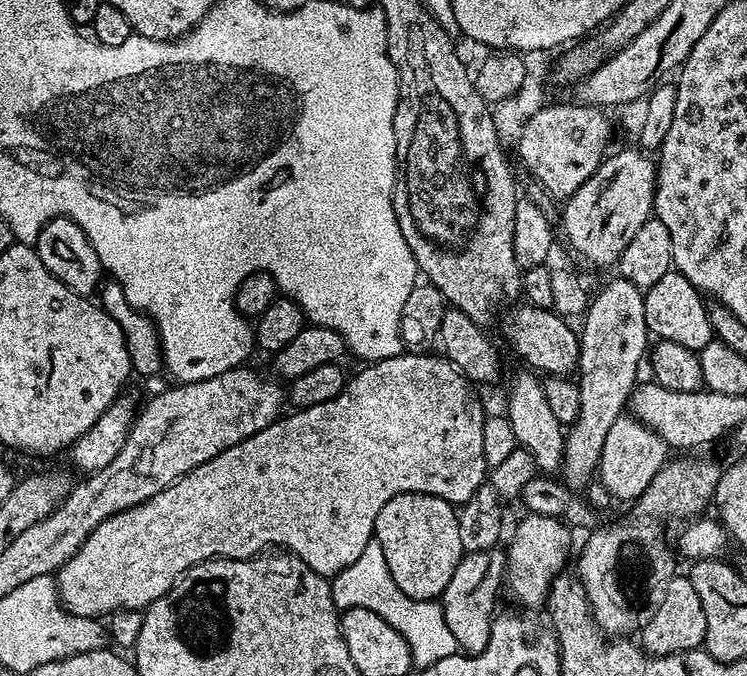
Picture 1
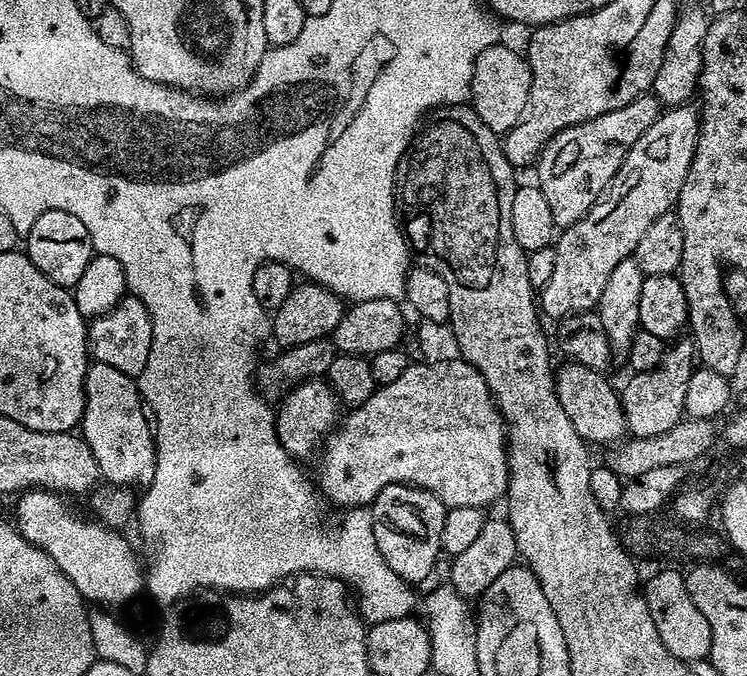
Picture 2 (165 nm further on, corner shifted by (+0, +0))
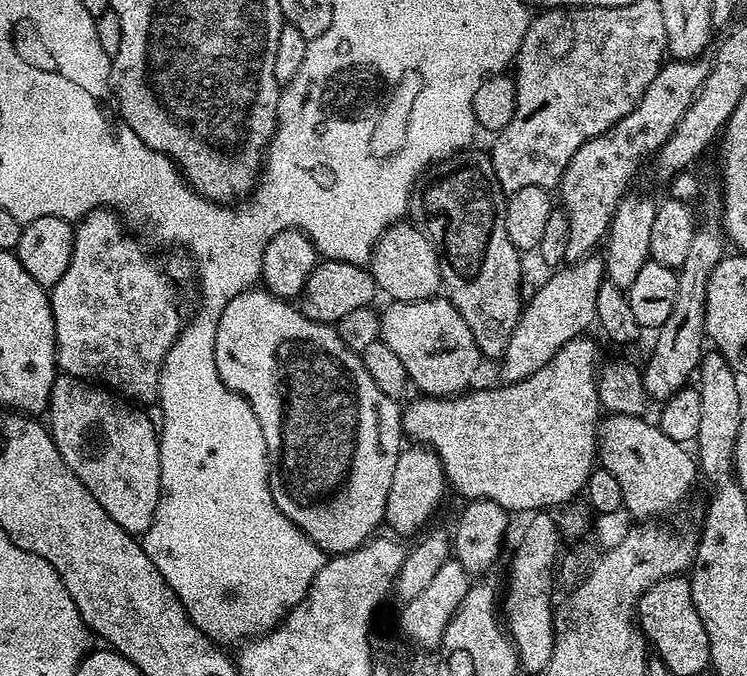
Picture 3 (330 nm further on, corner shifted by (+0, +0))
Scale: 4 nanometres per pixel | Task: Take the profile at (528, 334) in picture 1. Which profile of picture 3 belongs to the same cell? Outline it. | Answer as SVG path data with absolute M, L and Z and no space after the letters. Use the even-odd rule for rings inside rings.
M608 414L600 421L600 430L598 433L598 464L599 467L610 470L610 474L614 474L614 478L618 478L618 486L622 486L622 498L624 499L624 508L627 509L629 515L640 522L652 522L657 518L664 518L667 512L672 512L688 495L692 492L692 487L696 484L696 472L698 476L698 460L685 445L674 442L674 438L666 438L666 434L662 434L659 423L648 421L644 416L627 416L626 414Z

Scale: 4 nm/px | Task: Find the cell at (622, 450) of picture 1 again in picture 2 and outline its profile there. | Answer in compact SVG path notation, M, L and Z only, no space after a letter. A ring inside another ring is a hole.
M680 338L665 351L659 365L645 372L632 372L620 392L620 405L628 423L628 432L636 438L654 438L666 434L670 426L685 419L686 385L694 371L694 345L691 339Z

